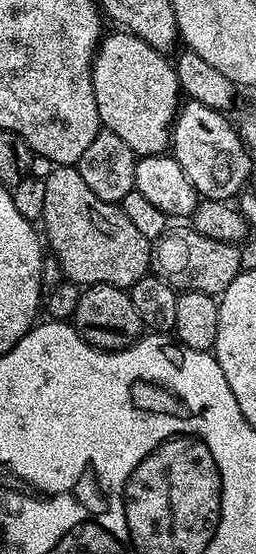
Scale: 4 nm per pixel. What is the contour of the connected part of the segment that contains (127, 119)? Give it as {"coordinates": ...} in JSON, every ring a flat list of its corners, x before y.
{"coordinates":[[114,30,114,32,105,37,101,41,100,47,94,57,94,93,96,94,96,106,100,110,100,118,102,119,102,127,105,131,111,132,119,136,125,144,134,151,135,156,141,158,143,156,160,156,163,155,171,147,172,129,176,123,176,117,180,112,180,85,178,83,178,70,173,63,166,61,167,57,161,52,157,52,152,46,148,46,148,42,144,42,140,37,134,36,131,32,125,30]]}

